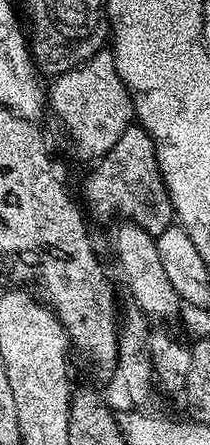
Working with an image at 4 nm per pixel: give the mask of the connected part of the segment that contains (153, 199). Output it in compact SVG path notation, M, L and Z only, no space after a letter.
M138 123L130 124L113 150L109 150L92 168L95 169L83 184L82 200L90 215L92 212L99 220L111 220L119 215L119 218L135 223L156 238L173 224L175 211L159 169L155 143Z

